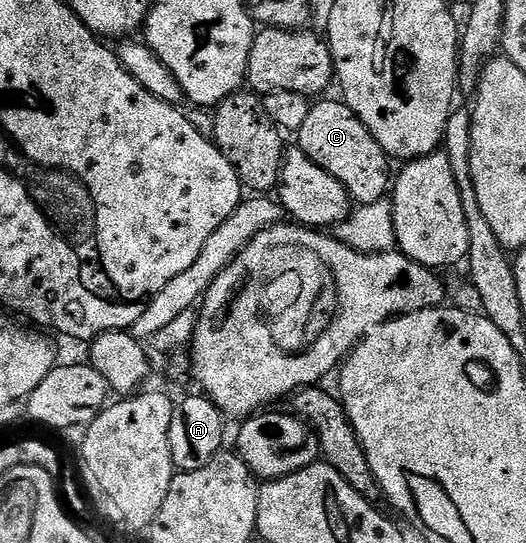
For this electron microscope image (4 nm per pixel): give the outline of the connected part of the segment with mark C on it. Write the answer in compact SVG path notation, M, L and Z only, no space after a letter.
M343 100L320 101L309 108L306 123L298 130L299 149L308 156L322 171L334 175L342 187L352 196L356 205L378 203L389 196L390 186L394 181L394 169L391 169L390 158L382 151L378 139L354 115L349 105Z

